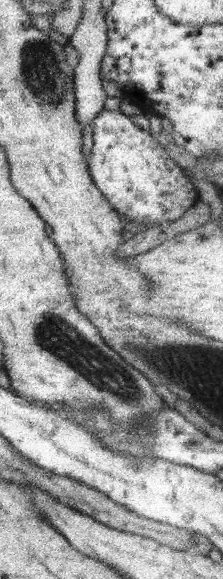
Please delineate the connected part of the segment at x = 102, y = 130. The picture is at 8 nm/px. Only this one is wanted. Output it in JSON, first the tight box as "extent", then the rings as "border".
{"extent":[88,109,199,226],"border":[[[102,109],[91,123],[93,147],[88,160],[89,174],[112,208],[123,218],[128,218],[128,222],[147,226],[167,223],[182,217],[199,200],[196,186],[183,174],[182,168],[170,158],[164,146],[151,132],[140,128],[138,123],[122,111]]]}

